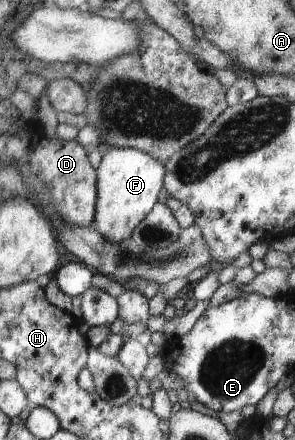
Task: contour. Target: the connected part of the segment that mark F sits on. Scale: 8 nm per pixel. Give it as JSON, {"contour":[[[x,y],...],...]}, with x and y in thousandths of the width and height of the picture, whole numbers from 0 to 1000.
{"contour":[[[390,334],[346,357],[332,391],[332,461],[319,516],[386,552],[420,552],[532,468],[563,402],[559,373],[437,334]]]}

